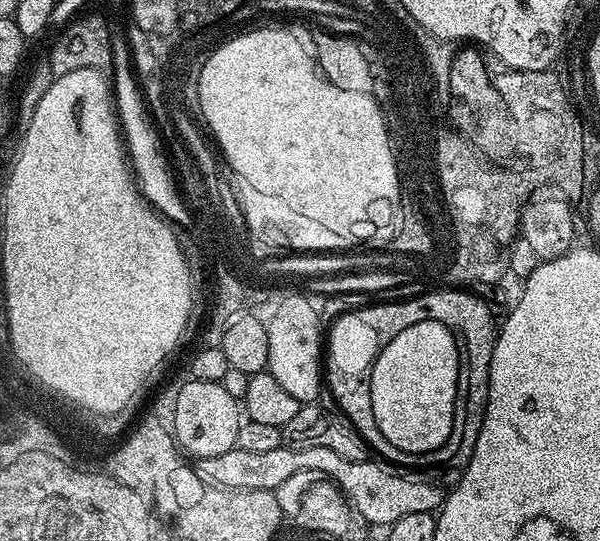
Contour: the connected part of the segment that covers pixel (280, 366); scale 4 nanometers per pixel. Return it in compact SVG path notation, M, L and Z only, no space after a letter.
M294 294L291 298L283 297L273 307L274 315L266 322L268 332L268 372L292 396L296 396L299 404L310 404L315 401L318 389L324 386L324 326L319 321L319 307L302 294Z

